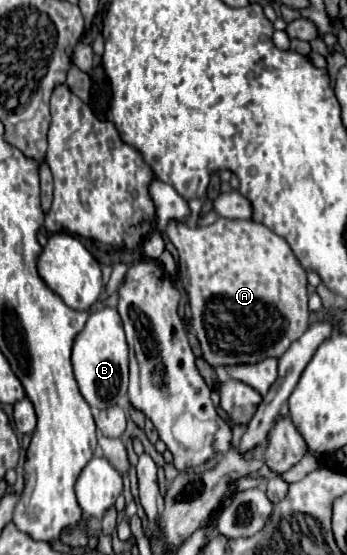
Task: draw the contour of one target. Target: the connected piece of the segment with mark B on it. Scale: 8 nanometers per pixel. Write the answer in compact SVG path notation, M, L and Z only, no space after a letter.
M100 307L90 313L84 329L74 337L72 367L78 389L86 403L96 409L118 405L128 389L128 343L116 309Z

